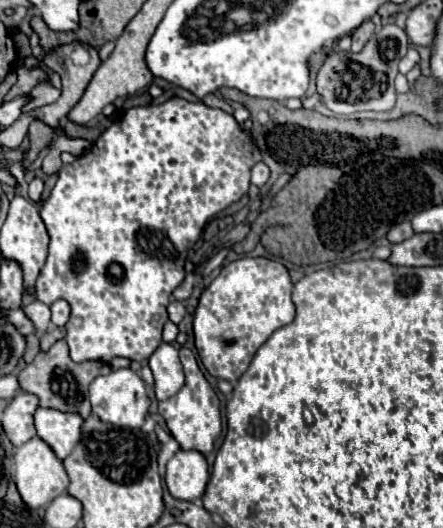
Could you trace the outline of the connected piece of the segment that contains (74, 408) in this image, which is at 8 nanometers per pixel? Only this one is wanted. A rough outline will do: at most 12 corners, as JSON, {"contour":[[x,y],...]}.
{"contour":[[54,342],[16,376],[42,408],[90,416],[104,362],[72,362]]}

